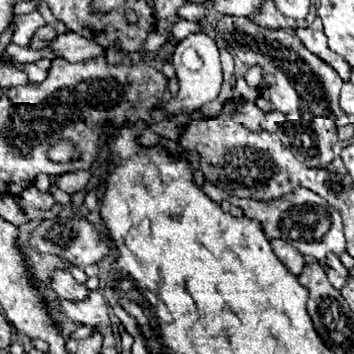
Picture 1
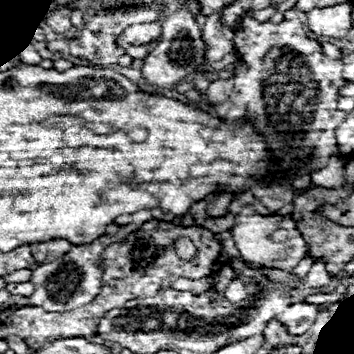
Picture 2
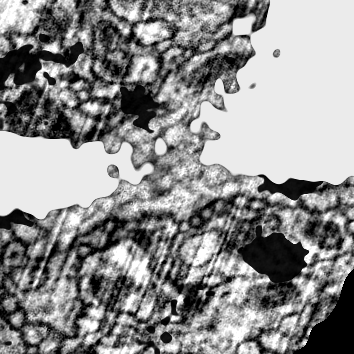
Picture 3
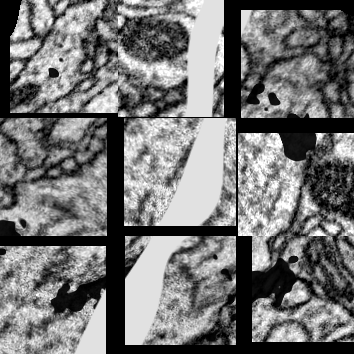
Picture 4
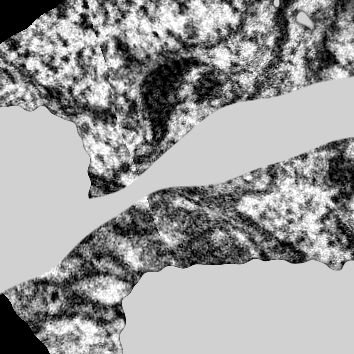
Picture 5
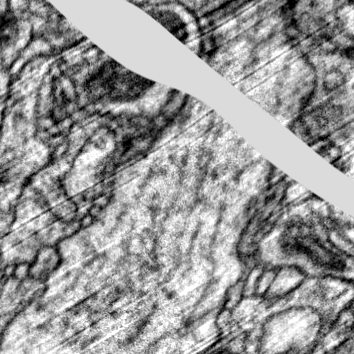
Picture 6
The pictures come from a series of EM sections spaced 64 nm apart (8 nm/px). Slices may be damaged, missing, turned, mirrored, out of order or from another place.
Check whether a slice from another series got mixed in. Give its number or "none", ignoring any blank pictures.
5

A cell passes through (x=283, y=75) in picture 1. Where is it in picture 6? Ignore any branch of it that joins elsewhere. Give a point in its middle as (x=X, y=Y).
(x=21, y=155)

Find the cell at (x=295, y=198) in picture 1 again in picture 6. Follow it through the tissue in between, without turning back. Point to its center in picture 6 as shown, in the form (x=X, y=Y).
(x=36, y=225)

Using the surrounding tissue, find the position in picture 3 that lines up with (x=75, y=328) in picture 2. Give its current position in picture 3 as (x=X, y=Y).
(x=327, y=280)

